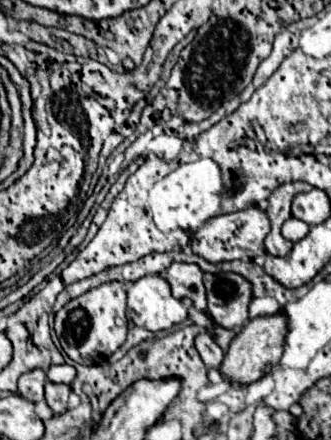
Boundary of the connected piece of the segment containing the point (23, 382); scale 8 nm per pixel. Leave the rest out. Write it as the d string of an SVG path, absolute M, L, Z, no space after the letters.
M33 369L29 373L23 373L19 379L19 395L23 395L29 401L41 401L43 399L43 385L47 377L43 369Z

